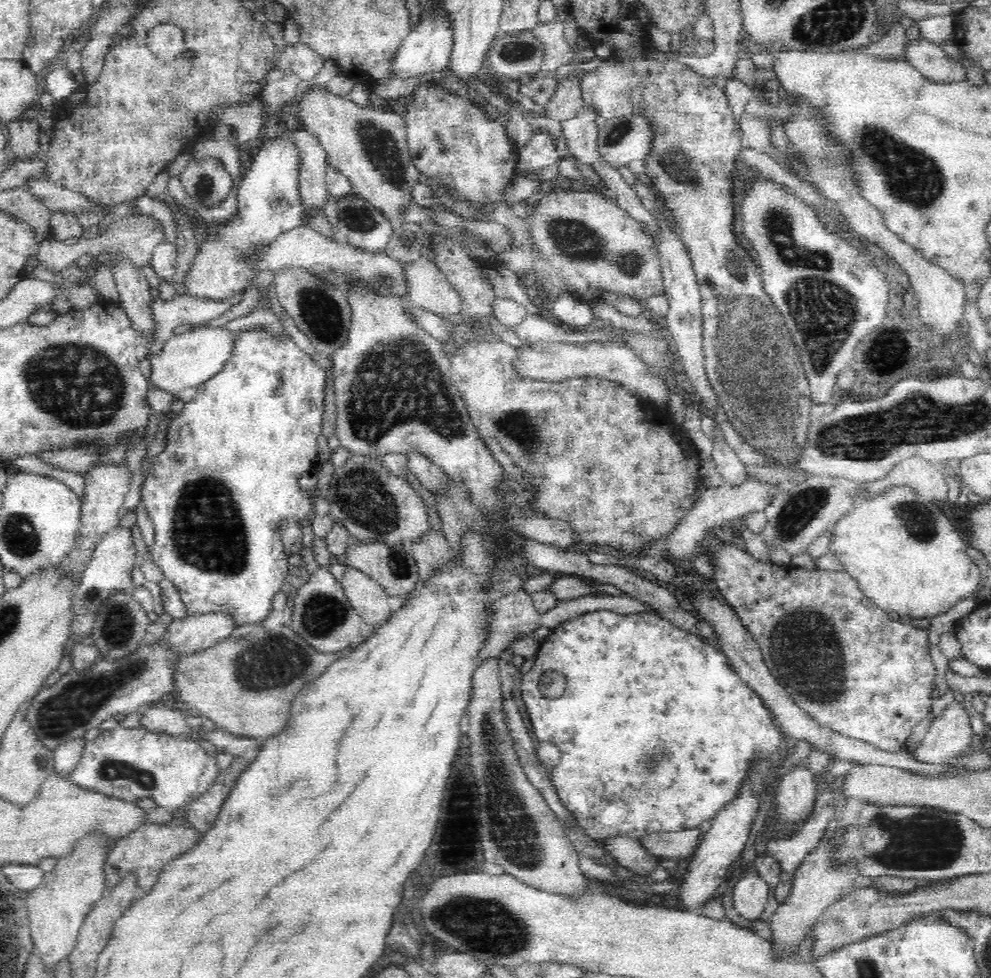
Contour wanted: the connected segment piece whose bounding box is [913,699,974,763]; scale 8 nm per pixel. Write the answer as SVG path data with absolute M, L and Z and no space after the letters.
M954 699L942 714L934 717L913 757L925 763L946 762L964 752L972 738L974 732L964 701L957 702Z

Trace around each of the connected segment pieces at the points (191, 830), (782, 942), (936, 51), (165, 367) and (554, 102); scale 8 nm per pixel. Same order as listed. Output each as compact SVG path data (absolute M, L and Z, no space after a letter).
M172 818L168 824L144 823L128 836L124 836L114 842L114 846L109 853L106 866L106 889L111 889L118 884L130 871L136 871L138 875L138 888L141 892L150 892L154 886L158 873L162 866L169 863L174 856L186 852L186 848L192 848L202 833L194 827L186 818Z
M842 822L840 829L833 838L831 838L830 830L824 834L822 840L816 845L812 852L806 855L802 862L793 870L793 886L790 896L785 904L779 904L778 909L771 916L771 924L769 928L772 932L770 943L773 944L774 951L792 953L798 949L798 944L805 938L807 928L814 924L814 920L824 909L830 904L840 900L843 894L847 893L852 884L860 877L854 869L846 869L846 867L835 868L829 862L832 848L838 844L838 837L842 836L845 825Z
M928 39L908 42L902 50L904 59L918 72L935 83L959 83L966 80L966 69L954 61L944 50Z
M207 324L197 326L184 334L173 335L163 344L160 353L151 358L149 386L176 395L184 388L192 388L192 386L205 383L222 370L224 362L230 356L234 336L236 334L226 328L212 328Z
M569 74L568 78L558 83L558 88L543 106L543 117L554 122L563 123L573 119L584 106L582 100L581 76L584 74Z

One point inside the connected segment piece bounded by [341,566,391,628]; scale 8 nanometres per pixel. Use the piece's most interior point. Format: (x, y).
(371, 601)

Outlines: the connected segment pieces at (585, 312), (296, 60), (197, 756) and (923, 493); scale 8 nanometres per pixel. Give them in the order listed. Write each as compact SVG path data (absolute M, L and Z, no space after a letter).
M562 292L552 301L552 311L562 323L573 329L584 330L598 322L589 304L582 302L571 292Z
M299 41L276 56L274 68L281 71L292 69L301 80L312 80L322 70L325 60L325 57Z
M117 726L113 729L100 731L100 734L92 741L87 741L84 743L84 750L81 754L81 759L78 761L76 768L72 773L67 774L69 780L73 781L75 784L82 786L83 788L88 788L94 792L100 792L106 796L116 798L120 801L126 801L128 803L142 802L153 807L162 807L170 810L171 812L177 808L186 808L187 804L198 799L202 794L205 794L214 784L216 778L219 776L220 770L218 764L216 764L216 757L207 754L204 749L197 743L196 740L188 735L170 735L170 733L156 733L148 730L144 727L139 728L124 728L124 726Z
M912 455L900 460L880 482L888 488L913 488L921 498L928 500L948 500L948 487L942 469L920 456Z

